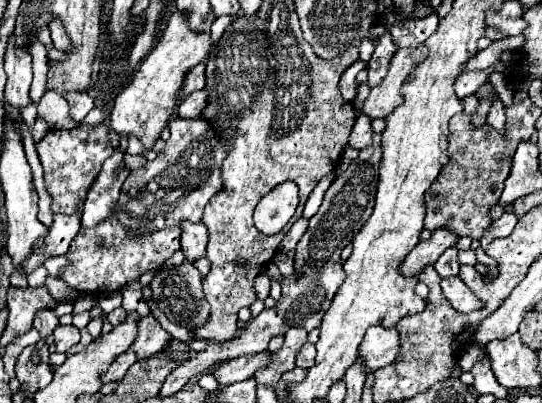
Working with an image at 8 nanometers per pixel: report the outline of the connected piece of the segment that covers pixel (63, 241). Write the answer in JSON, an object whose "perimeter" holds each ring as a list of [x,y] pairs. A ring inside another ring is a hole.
{"perimeter":[[[79,212],[73,215],[54,214],[49,232],[47,232],[45,240],[41,240],[41,252],[33,252],[33,256],[29,256],[29,260],[25,260],[23,274],[31,274],[37,266],[41,266],[51,256],[67,254],[69,244],[77,236],[77,230],[80,228],[81,216],[79,216]]]}

